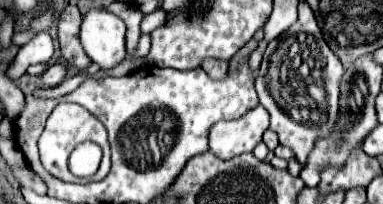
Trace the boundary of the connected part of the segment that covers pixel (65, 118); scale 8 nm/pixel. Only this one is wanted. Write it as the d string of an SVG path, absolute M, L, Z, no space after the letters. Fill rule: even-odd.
M58 104L58 106L52 110L52 114L50 114L50 118L48 118L48 122L46 122L46 128L44 128L44 132L42 132L40 140L38 140L38 146L40 146L40 160L42 160L44 168L46 168L52 176L56 176L56 178L60 178L60 180L86 184L86 182L102 180L102 178L108 174L108 170L110 170L110 146L108 146L106 130L104 130L104 126L98 122L98 118L92 116L92 114L88 114L88 110L84 110L84 106L80 106L80 104ZM84 140L96 142L96 144L102 148L104 156L102 156L102 164L100 164L98 172L96 172L94 176L90 176L90 178L76 178L76 176L72 176L72 172L68 170L68 156L70 156L70 152L76 148L76 144L80 144L80 142L84 142Z

